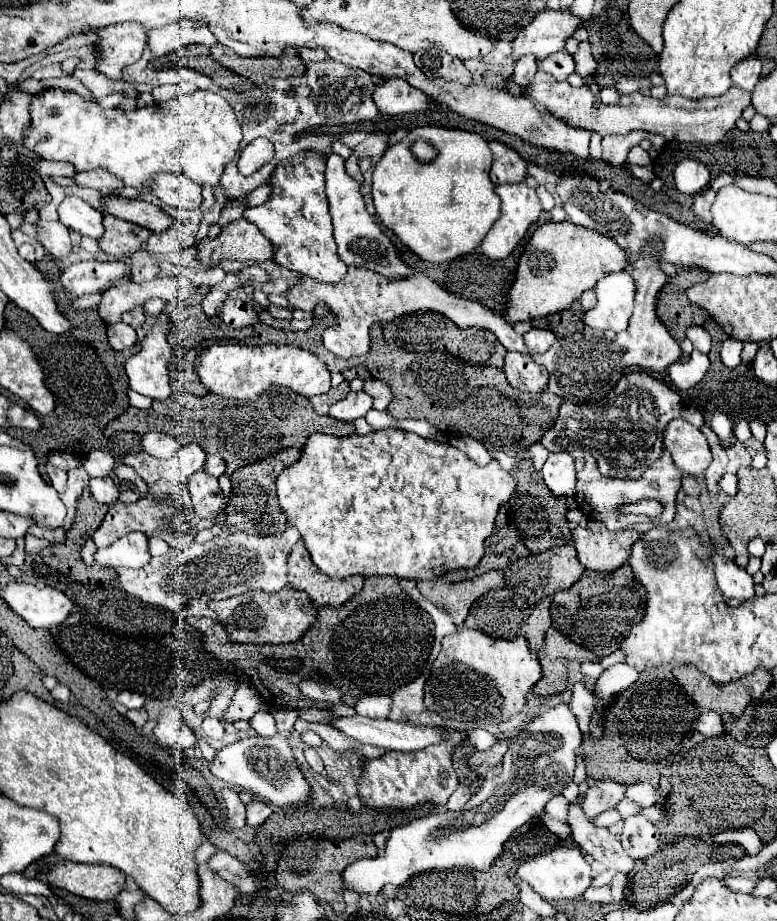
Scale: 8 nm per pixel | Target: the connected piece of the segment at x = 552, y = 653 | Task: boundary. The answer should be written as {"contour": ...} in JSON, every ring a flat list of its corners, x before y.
{"contour":[[553,626,549,628,545,644,537,652,537,656,539,662,543,664,543,678,535,684,533,691,540,696,553,696,565,690,568,679,567,668,571,662,581,664,585,660,597,660,593,652,561,636]]}

